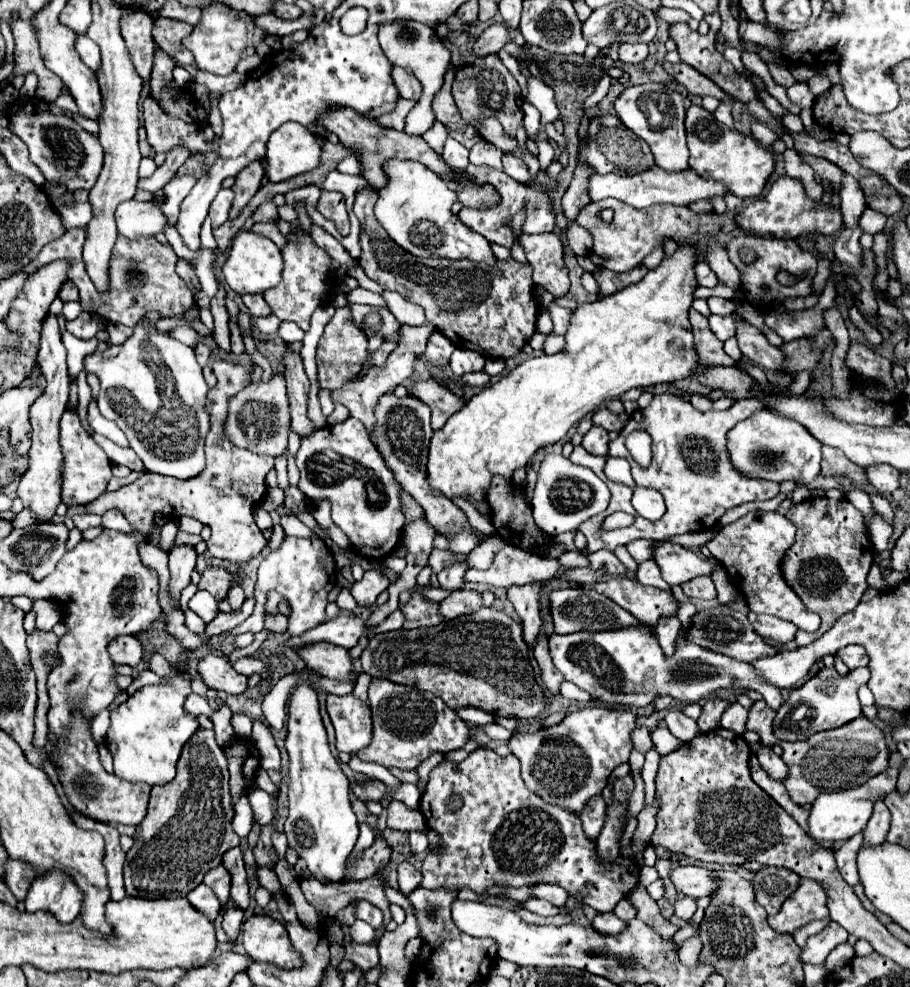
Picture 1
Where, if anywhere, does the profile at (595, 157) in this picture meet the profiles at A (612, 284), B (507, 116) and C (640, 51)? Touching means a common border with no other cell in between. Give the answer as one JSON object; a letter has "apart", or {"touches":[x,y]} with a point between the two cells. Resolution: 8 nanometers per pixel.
{"A":"apart","B":"apart","C":"apart"}

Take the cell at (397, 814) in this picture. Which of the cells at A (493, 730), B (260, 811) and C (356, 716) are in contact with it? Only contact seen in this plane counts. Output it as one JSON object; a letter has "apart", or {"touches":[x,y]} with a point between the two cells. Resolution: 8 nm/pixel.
{"A":"apart","B":"apart","C":"apart"}

